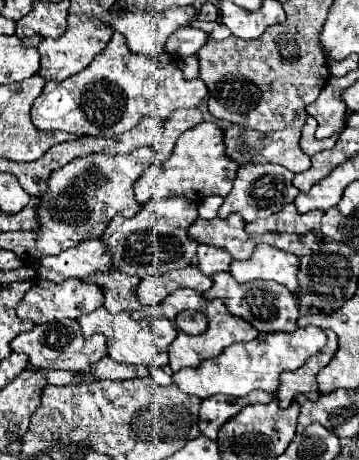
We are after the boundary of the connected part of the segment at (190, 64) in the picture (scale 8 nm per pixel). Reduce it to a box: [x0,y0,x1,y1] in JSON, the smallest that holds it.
[179,56,199,78]

